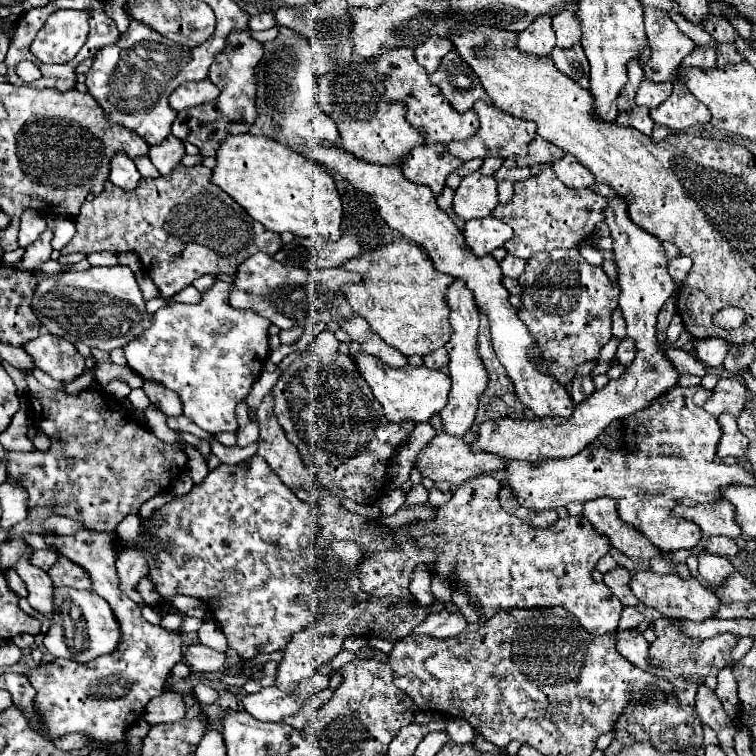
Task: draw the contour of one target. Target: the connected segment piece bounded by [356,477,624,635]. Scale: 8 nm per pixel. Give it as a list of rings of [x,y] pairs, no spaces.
[[[476,477],[460,485],[452,499],[438,507],[434,521],[410,521],[394,533],[394,549],[378,551],[356,567],[362,591],[376,597],[398,597],[412,601],[408,591],[414,569],[426,565],[454,589],[464,589],[470,599],[478,599],[476,611],[490,619],[498,611],[512,607],[564,607],[594,635],[618,629],[624,605],[604,583],[592,579],[592,571],[608,549],[608,537],[578,517],[558,519],[546,529],[530,527],[508,515],[498,503],[500,481]]]

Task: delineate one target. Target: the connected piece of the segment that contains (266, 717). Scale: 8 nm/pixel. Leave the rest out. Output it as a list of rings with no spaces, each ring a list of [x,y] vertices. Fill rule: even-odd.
[[[300,685],[294,687],[292,693],[282,693],[278,687],[262,687],[258,693],[246,695],[242,699],[244,709],[260,719],[260,721],[282,721],[288,715],[296,715],[302,711],[310,693]]]

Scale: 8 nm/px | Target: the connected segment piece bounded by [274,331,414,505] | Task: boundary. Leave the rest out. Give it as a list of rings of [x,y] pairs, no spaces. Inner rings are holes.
[[[322,331],[312,343],[312,349],[302,353],[288,369],[282,371],[278,383],[274,385],[274,413],[288,441],[294,443],[300,455],[306,459],[310,475],[324,489],[342,493],[360,505],[374,505],[388,491],[388,465],[396,449],[410,437],[414,429],[412,421],[392,423],[386,419],[382,405],[360,377],[352,357],[338,353],[338,339],[330,331]]]

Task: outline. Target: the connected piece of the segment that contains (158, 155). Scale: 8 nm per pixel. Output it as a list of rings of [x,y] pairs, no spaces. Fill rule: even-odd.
[[[170,135],[170,137],[166,137],[166,141],[162,141],[162,145],[150,147],[150,155],[148,157],[150,157],[154,167],[162,175],[168,175],[180,163],[184,153],[186,153],[184,151],[184,143],[178,137]]]

